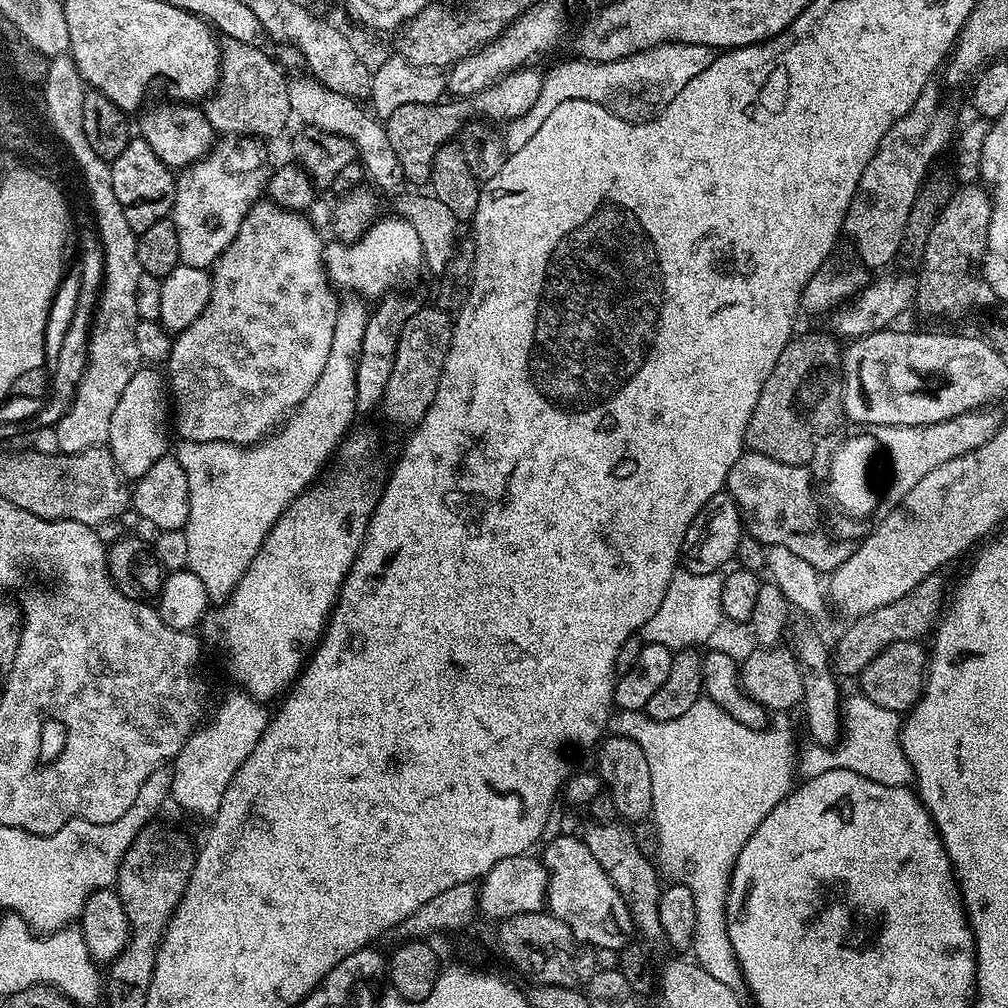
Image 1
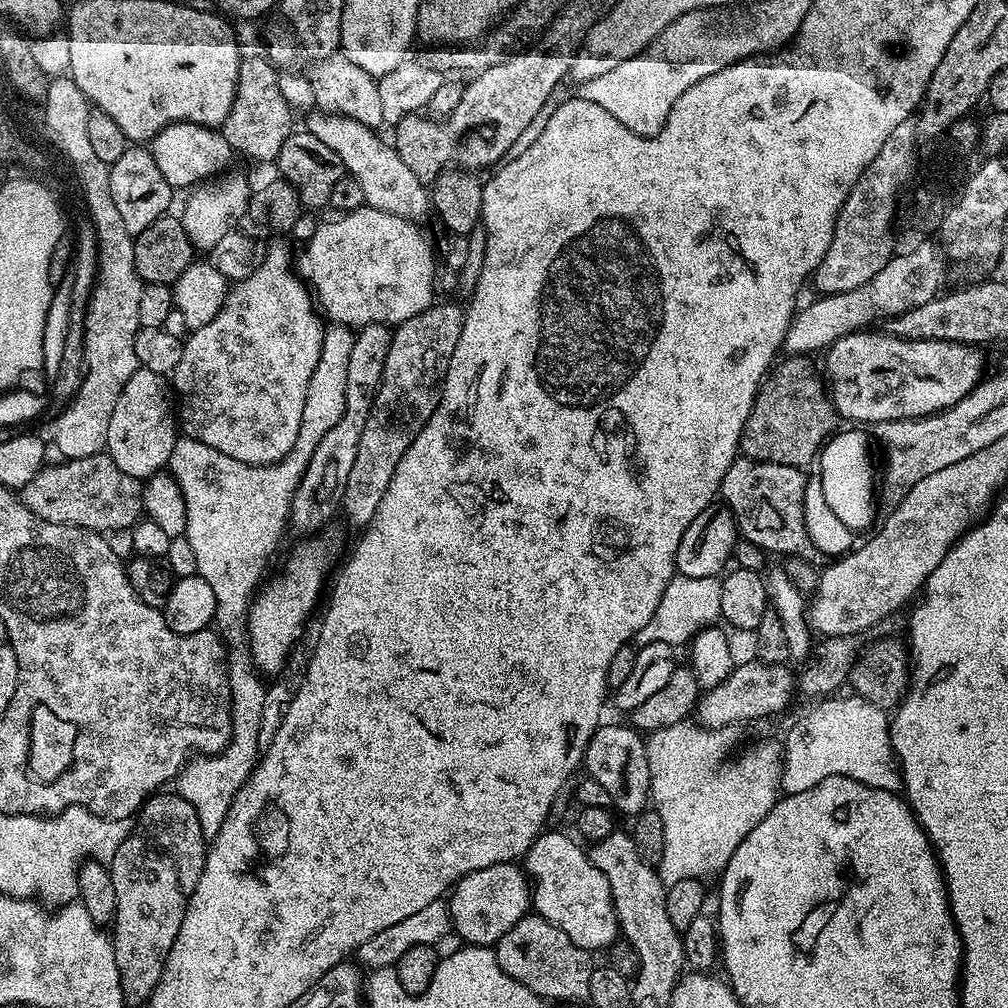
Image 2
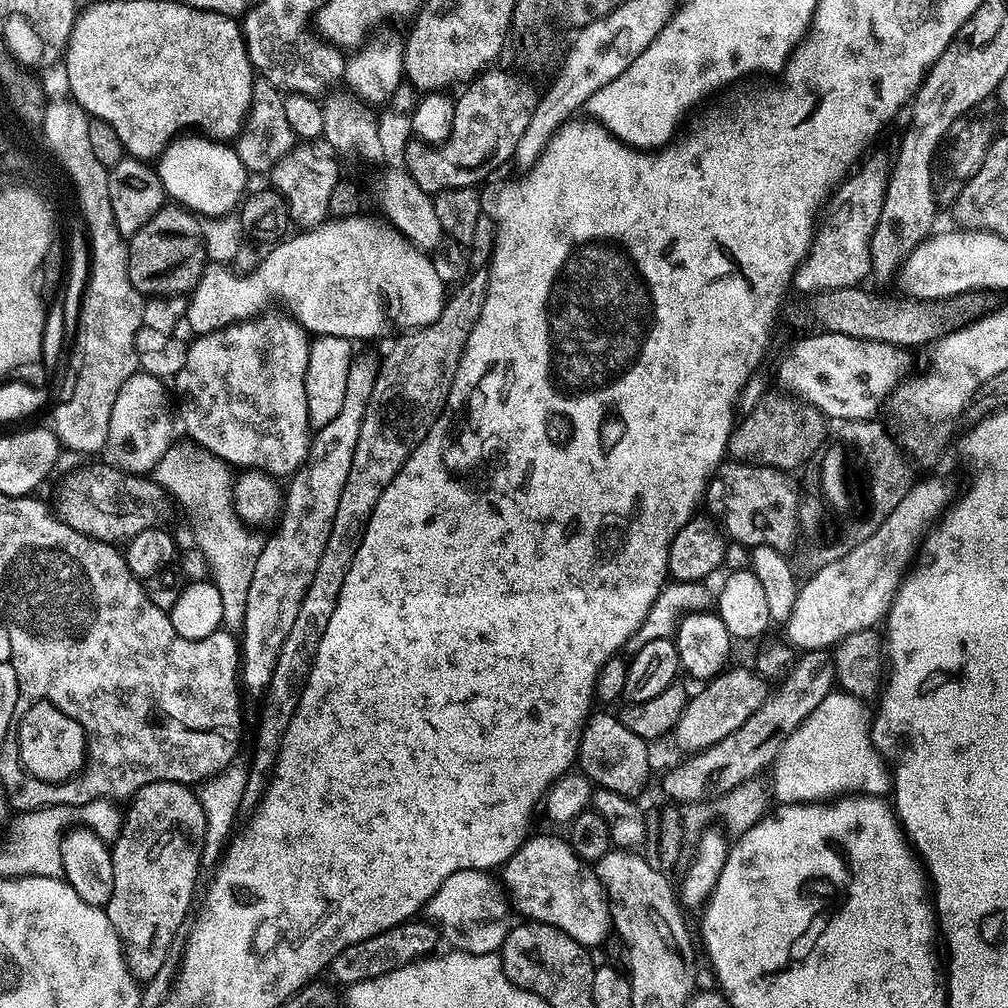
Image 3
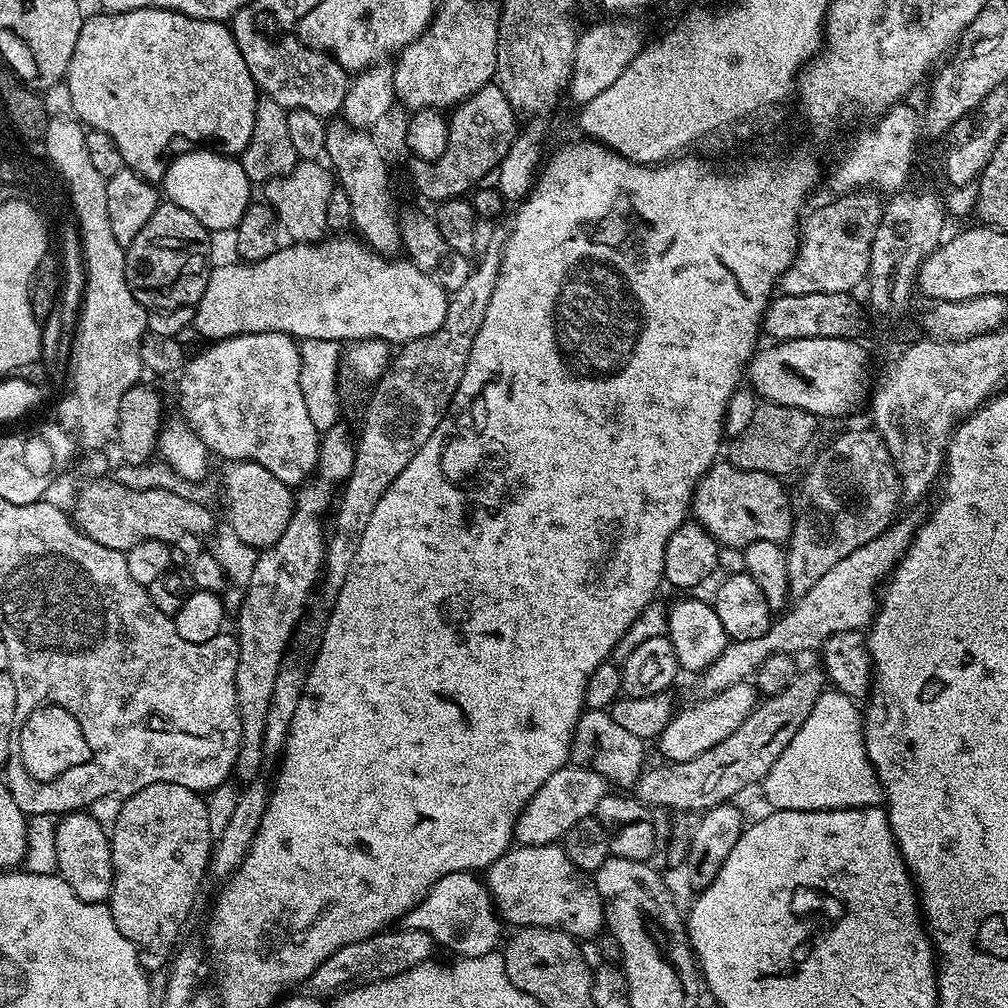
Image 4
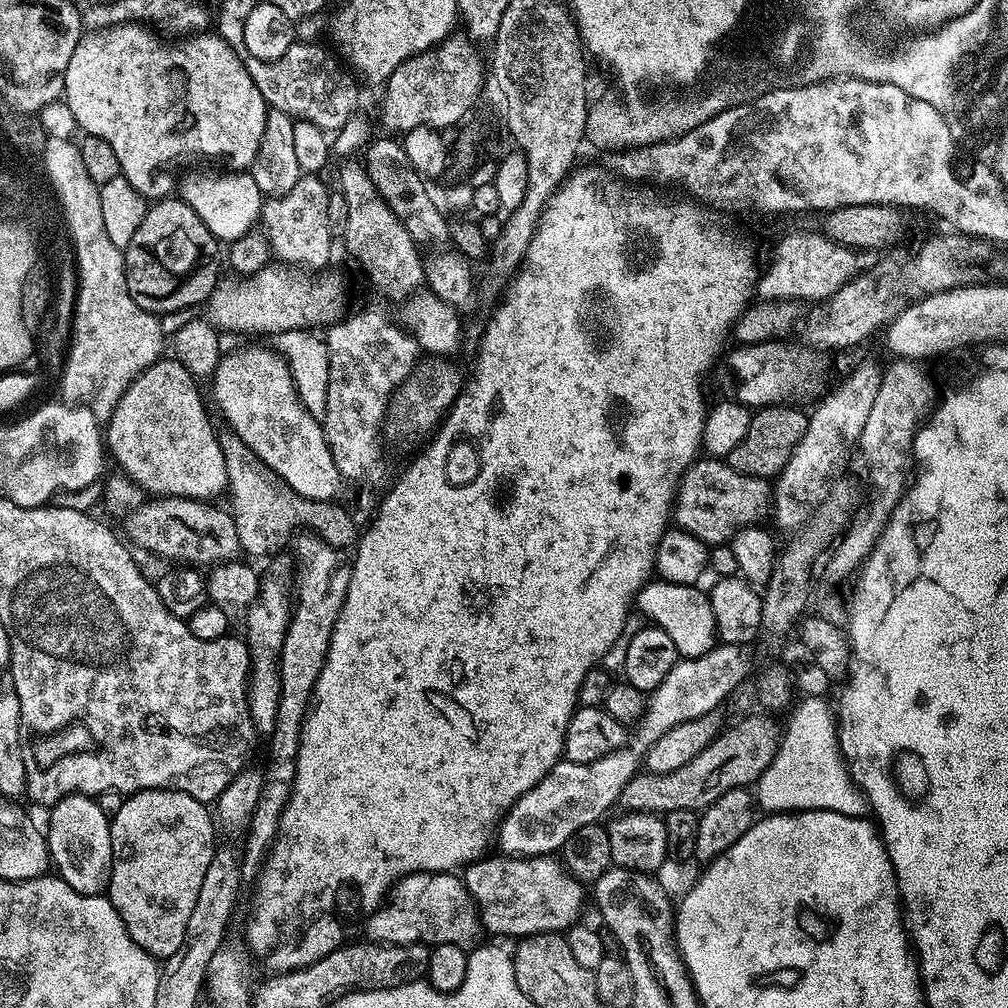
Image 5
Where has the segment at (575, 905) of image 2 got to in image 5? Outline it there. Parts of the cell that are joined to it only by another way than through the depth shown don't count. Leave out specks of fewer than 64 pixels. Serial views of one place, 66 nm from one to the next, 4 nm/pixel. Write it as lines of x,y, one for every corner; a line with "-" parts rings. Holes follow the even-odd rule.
507,854
485,855
475,860
473,864
463,869
462,879
468,888
472,900
476,904
476,911
480,913
480,922
485,933
493,932
493,937
516,936
523,938
533,936
539,932
563,933
572,923
581,919
585,911
584,888
585,885
575,876
568,873
559,859
551,855
546,856
510,856

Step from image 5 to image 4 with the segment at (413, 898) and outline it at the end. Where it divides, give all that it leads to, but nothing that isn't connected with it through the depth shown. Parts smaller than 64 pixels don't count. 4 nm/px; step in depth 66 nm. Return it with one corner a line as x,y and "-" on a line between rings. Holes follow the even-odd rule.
466,871
451,872
438,878
438,882
434,882
434,886
424,899
408,911
402,921
403,927
429,932
439,947
441,944
442,947
449,948
450,951
456,952
452,954
460,958
485,956
497,951
501,943
502,921
493,903
492,894
488,891
487,883
476,876
479,875

